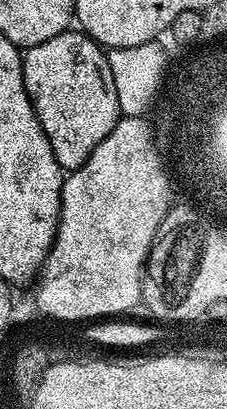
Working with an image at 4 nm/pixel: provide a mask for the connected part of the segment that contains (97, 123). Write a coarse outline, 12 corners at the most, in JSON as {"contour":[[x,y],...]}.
{"contour":[[82,30],[22,53],[23,81],[65,170],[121,119]]}

